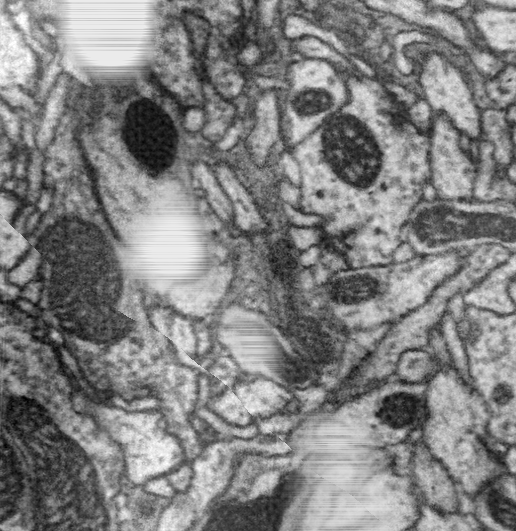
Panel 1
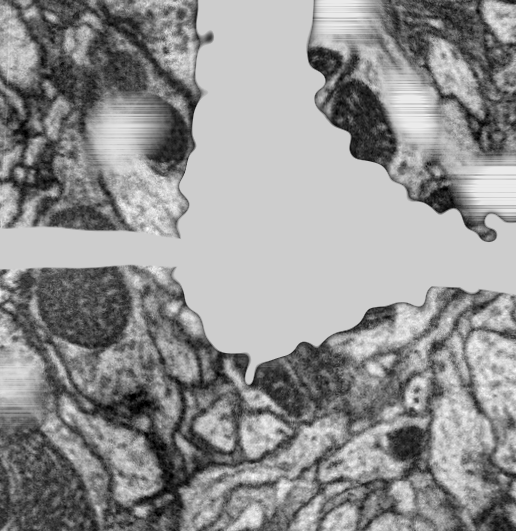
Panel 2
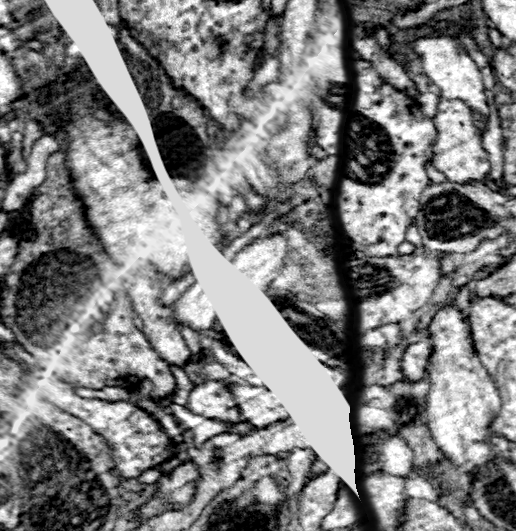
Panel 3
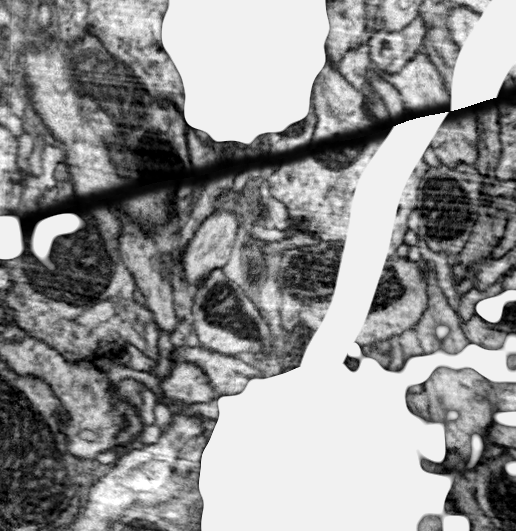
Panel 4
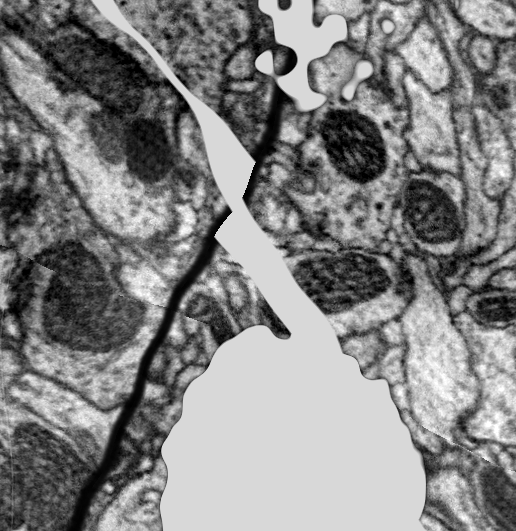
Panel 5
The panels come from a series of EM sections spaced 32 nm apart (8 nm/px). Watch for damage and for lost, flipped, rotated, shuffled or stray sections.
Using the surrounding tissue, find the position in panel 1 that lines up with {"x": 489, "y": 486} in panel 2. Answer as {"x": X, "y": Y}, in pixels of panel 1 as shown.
{"x": 482, "y": 455}

